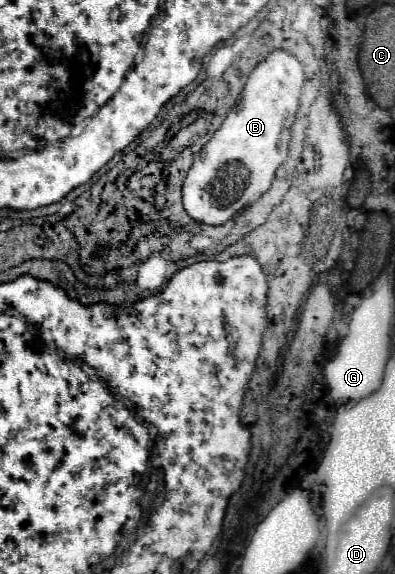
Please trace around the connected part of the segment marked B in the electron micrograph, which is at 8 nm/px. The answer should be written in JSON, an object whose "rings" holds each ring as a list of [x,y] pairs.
{"rings":[[[273,50],[247,78],[239,102],[203,146],[183,182],[183,206],[191,218],[203,224],[225,224],[269,190],[277,168],[287,158],[291,124],[297,114],[303,88],[303,66],[285,52]]]}

